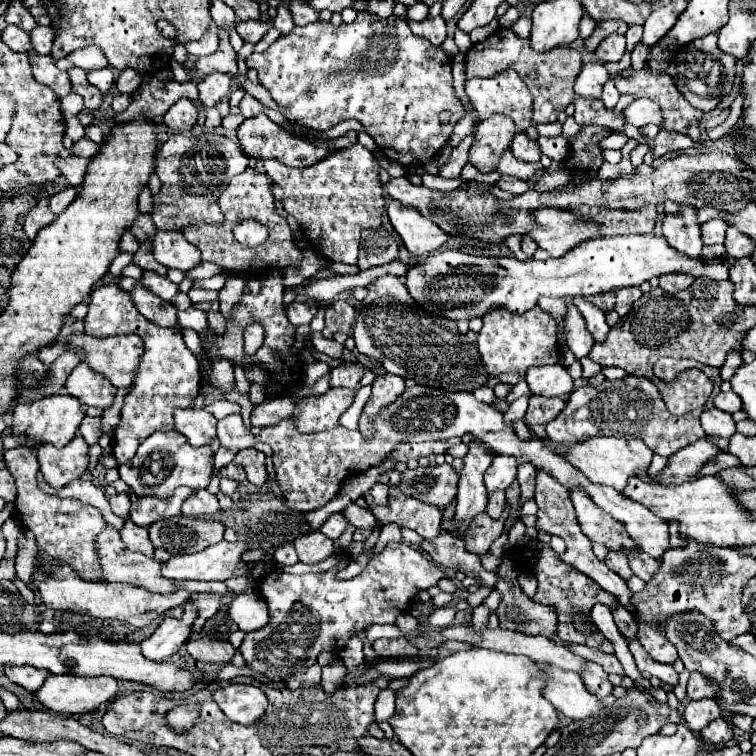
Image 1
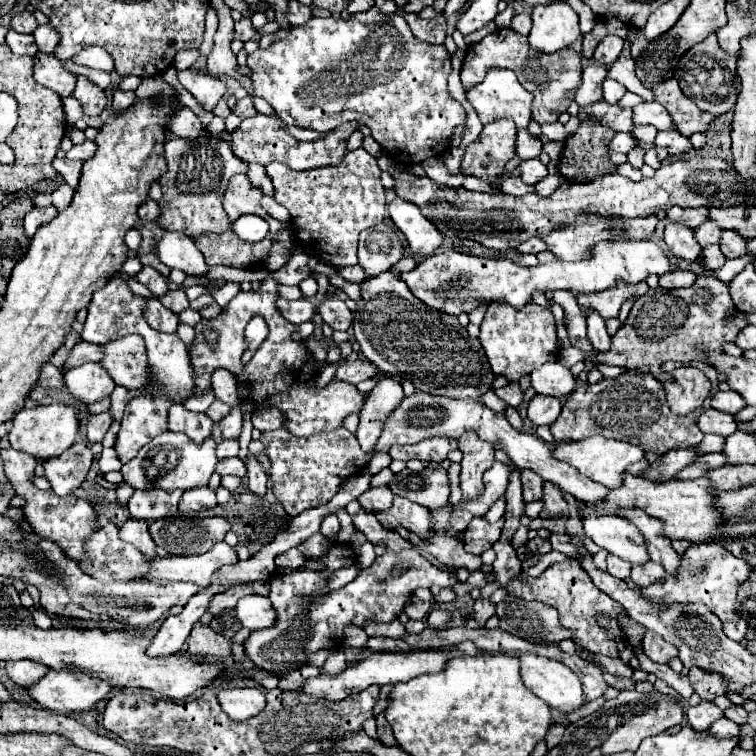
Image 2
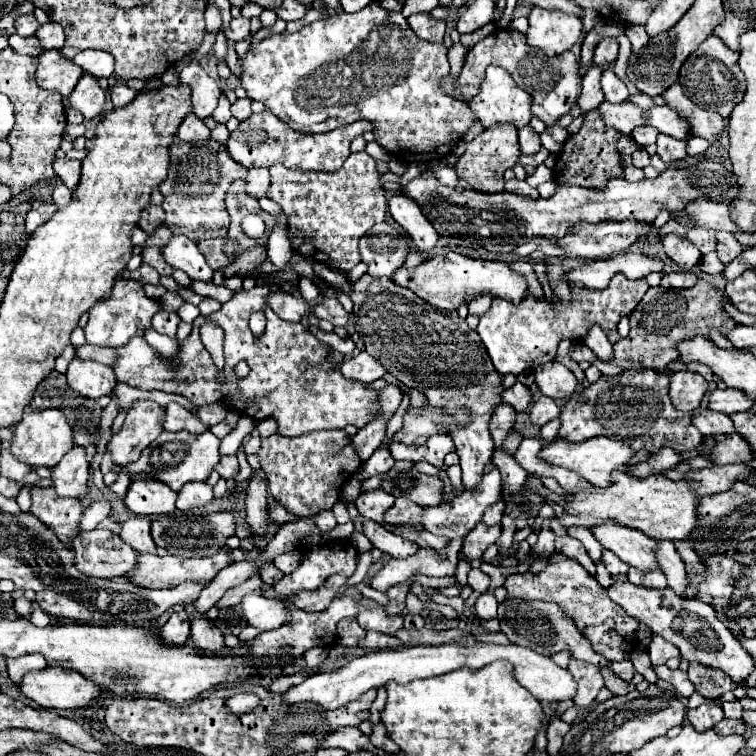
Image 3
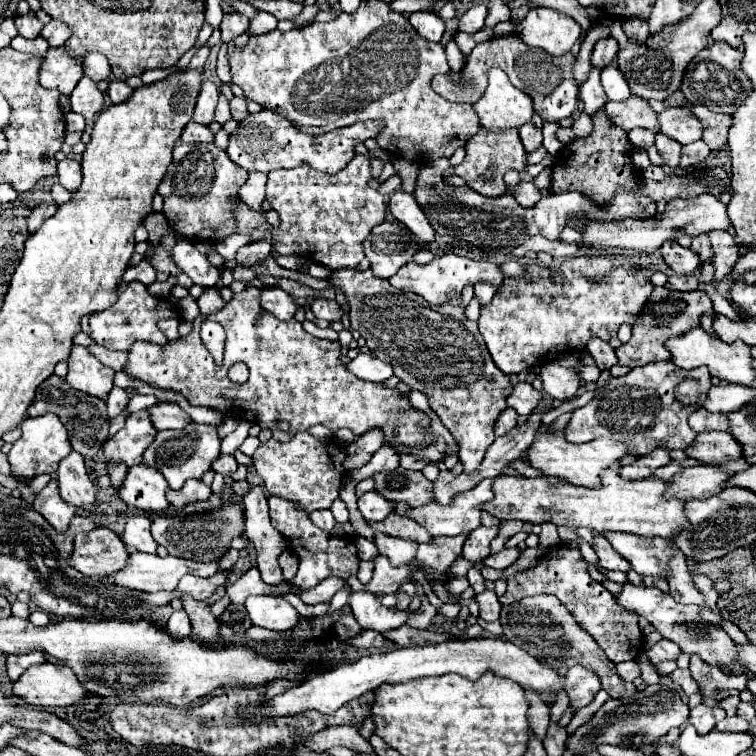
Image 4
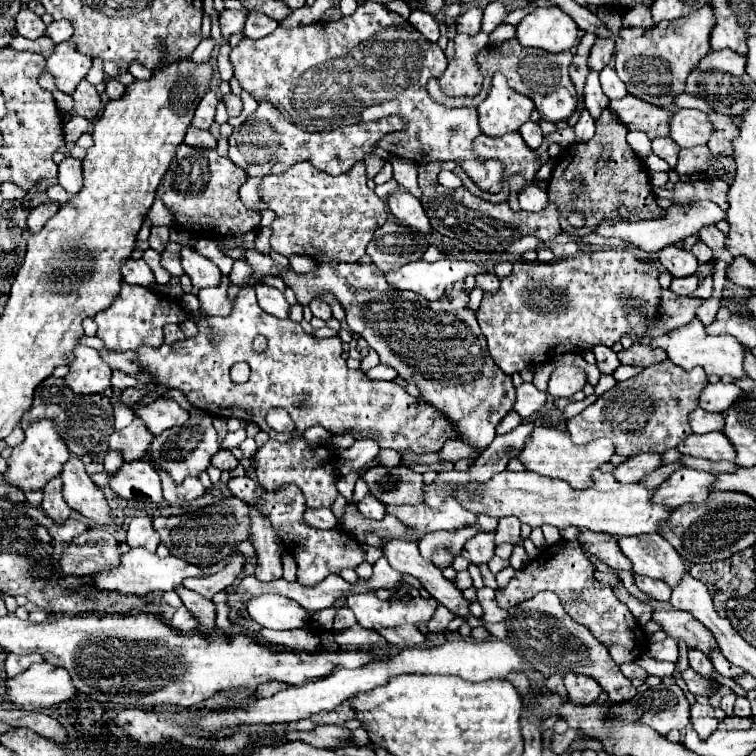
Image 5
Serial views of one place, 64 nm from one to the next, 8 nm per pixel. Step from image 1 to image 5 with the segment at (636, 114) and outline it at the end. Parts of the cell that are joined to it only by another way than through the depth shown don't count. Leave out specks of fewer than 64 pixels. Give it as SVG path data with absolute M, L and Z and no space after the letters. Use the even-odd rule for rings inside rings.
M676 110L668 122L668 128L670 128L670 138L682 148L706 144L712 132L708 116L700 110Z

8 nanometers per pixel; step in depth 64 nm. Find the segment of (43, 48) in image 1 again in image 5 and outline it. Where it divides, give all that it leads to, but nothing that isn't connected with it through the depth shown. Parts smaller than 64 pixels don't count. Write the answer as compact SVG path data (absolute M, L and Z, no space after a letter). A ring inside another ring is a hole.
M68 20L52 22L52 24L48 24L48 28L46 28L46 36L52 38L54 44L60 44L60 42L70 40L70 38L72 38L72 32L74 32L74 28L72 28L72 24L70 24Z

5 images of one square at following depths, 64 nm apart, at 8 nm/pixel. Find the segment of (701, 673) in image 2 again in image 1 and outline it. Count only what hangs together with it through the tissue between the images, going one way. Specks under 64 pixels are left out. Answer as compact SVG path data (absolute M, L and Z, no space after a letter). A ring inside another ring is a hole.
M692 672L688 680L688 698L690 700L700 700L700 698L714 698L718 692L718 686L706 680L702 674Z

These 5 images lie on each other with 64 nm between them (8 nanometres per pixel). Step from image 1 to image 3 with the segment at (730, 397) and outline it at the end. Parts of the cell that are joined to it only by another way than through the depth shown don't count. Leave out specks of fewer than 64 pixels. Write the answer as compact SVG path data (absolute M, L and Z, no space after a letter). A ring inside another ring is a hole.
M726 388L726 390L714 390L710 394L710 410L724 412L724 414L734 414L734 412L746 412L752 406L752 400L746 398L744 392Z

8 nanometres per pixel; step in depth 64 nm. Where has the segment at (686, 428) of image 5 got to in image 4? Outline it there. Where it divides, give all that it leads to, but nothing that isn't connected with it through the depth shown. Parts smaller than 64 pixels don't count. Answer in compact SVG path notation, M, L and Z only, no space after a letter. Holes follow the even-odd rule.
M652 362L648 366L640 366L630 370L626 376L610 378L602 388L596 390L596 396L582 408L572 412L568 426L564 428L564 436L572 444L590 442L594 438L612 438L626 444L628 454L644 456L656 448L670 450L686 450L694 444L696 432L688 426L688 416L692 414L690 406L682 406L674 398L674 388L678 380L694 378L702 382L702 394L708 392L710 372L708 368L682 370L674 362Z

